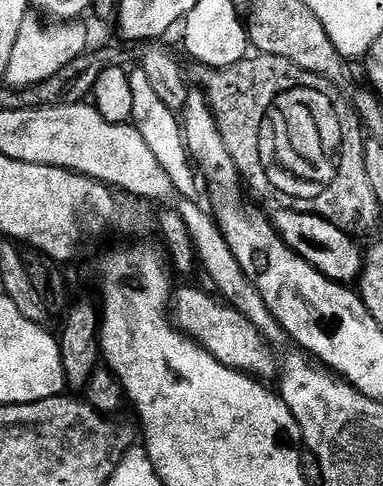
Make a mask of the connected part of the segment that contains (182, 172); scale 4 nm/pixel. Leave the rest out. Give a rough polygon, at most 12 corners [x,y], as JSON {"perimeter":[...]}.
{"perimeter":[[145,71],[128,75],[133,127],[177,192],[195,200],[197,174],[178,115]]}

